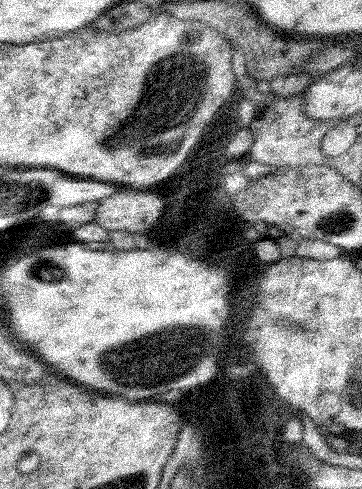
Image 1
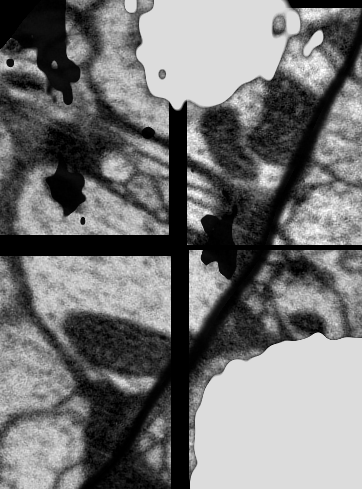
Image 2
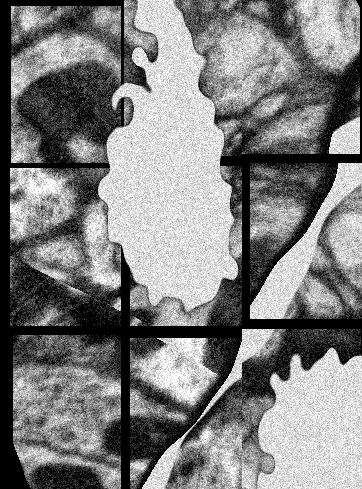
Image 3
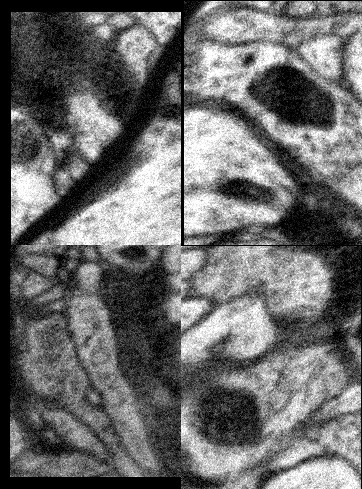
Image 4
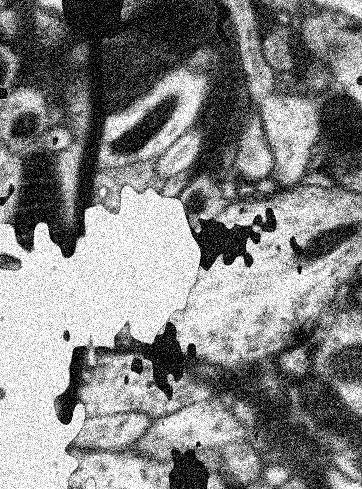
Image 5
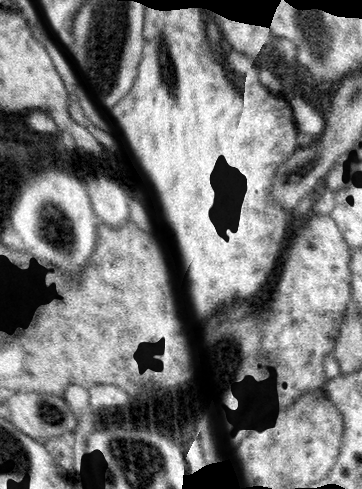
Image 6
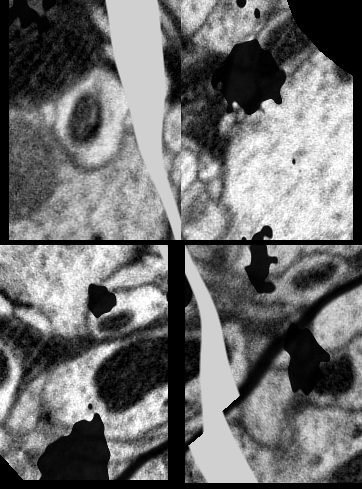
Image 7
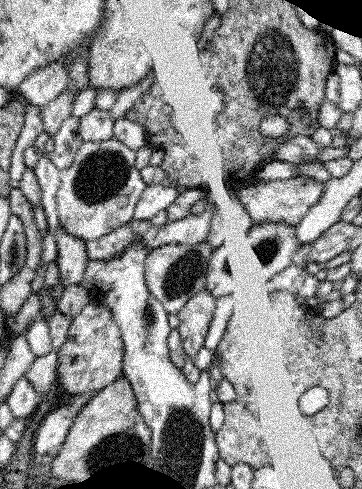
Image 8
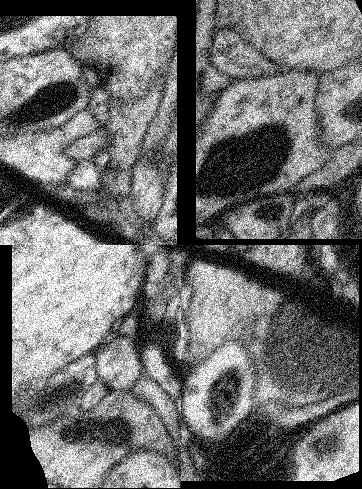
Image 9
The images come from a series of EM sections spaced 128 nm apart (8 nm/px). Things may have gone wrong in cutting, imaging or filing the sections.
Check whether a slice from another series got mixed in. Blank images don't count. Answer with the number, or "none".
8

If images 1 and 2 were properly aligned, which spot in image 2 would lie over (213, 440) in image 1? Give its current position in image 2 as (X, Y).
(84, 437)

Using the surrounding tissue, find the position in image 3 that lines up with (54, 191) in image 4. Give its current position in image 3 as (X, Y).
(331, 240)

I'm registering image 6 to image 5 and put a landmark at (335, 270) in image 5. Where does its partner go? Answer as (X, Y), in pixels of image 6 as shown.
(207, 101)

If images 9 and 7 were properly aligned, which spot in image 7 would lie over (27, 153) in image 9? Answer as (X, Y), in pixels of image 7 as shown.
(350, 298)

